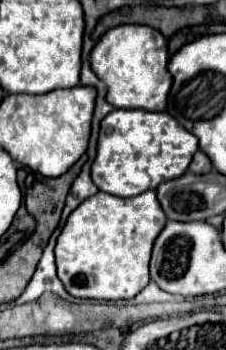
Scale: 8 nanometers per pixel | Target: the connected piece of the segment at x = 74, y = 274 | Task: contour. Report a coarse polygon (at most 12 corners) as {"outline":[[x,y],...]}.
{"outline":[[98,191],[68,217],[72,297],[132,299],[166,225],[156,191]]}

